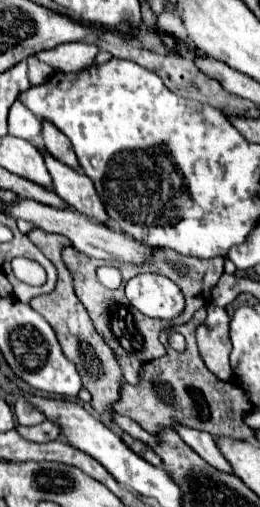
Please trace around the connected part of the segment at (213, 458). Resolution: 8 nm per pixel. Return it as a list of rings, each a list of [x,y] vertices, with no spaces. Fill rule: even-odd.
[[[176,424],[174,428],[178,432],[178,436],[194,450],[198,452],[208,464],[224,470],[224,472],[232,472],[232,468],[228,466],[228,462],[222,458],[222,454],[218,452],[212,436],[208,432],[200,432],[200,430],[194,430],[194,428],[188,428],[188,426],[180,426]]]

